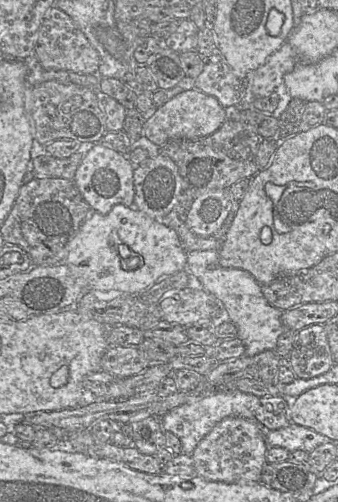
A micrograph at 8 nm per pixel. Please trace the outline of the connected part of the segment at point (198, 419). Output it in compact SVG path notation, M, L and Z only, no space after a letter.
M239 390L228 392L217 392L211 396L207 396L201 400L188 402L177 406L161 417L159 423L166 431L176 435L181 441L181 453L192 455L200 441L214 428L221 420L227 417L242 417L257 422L255 411L259 402L259 398L241 392Z

